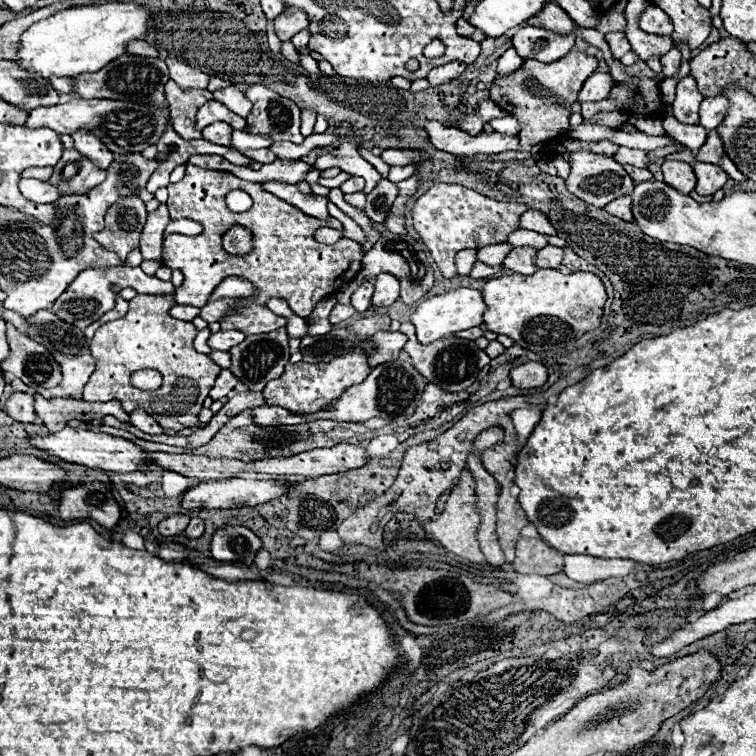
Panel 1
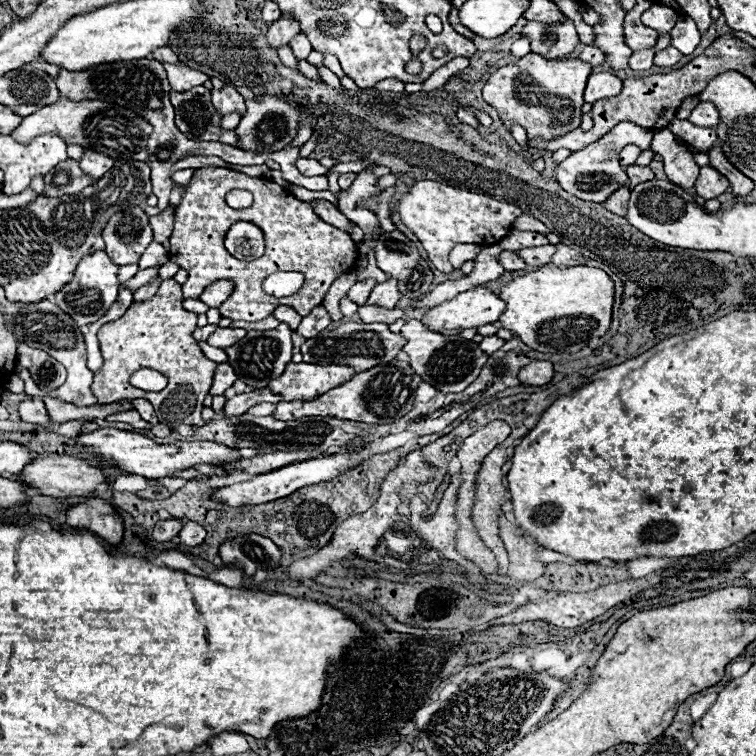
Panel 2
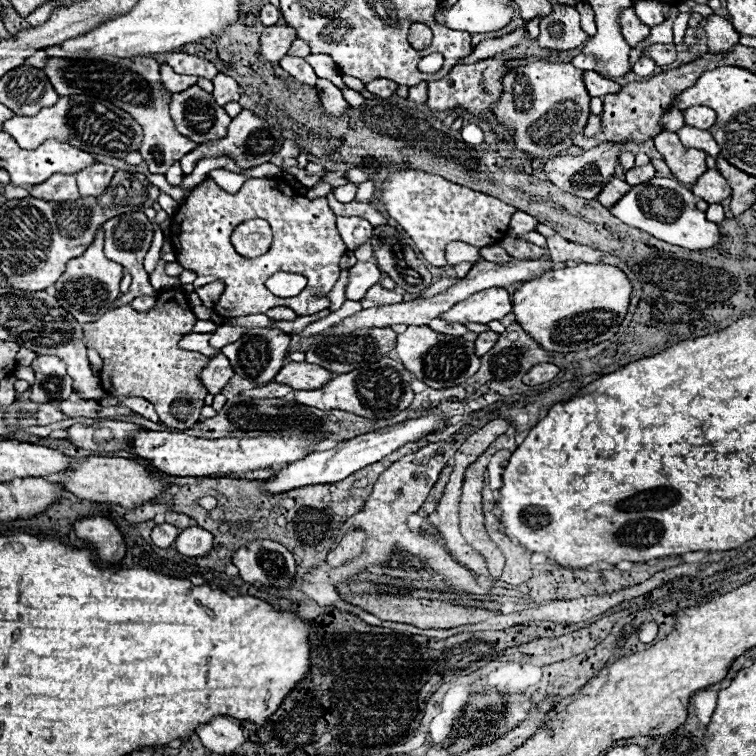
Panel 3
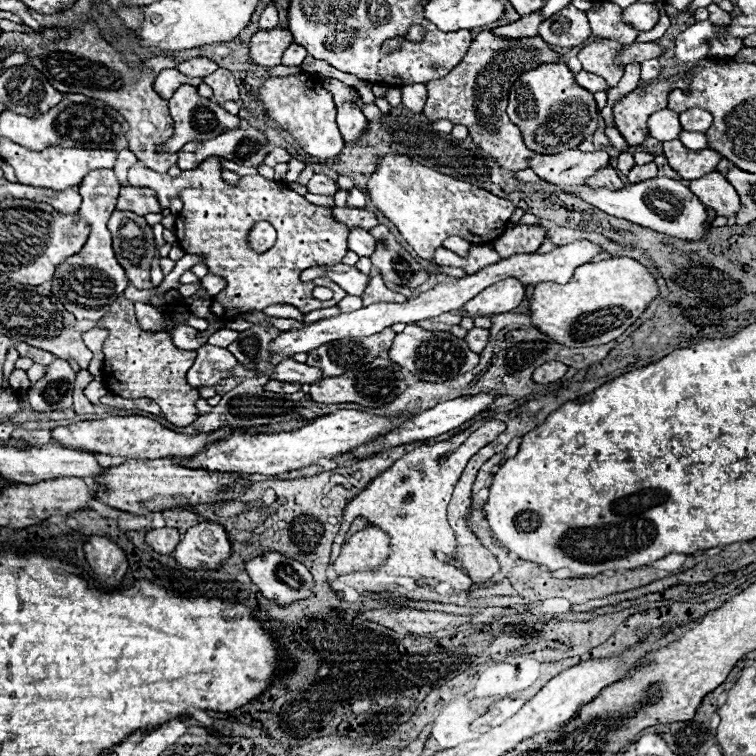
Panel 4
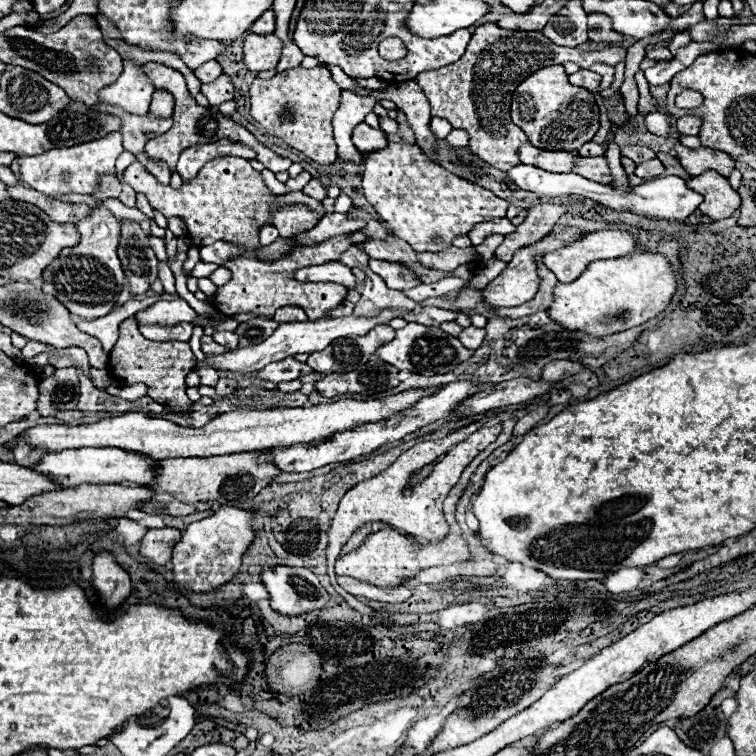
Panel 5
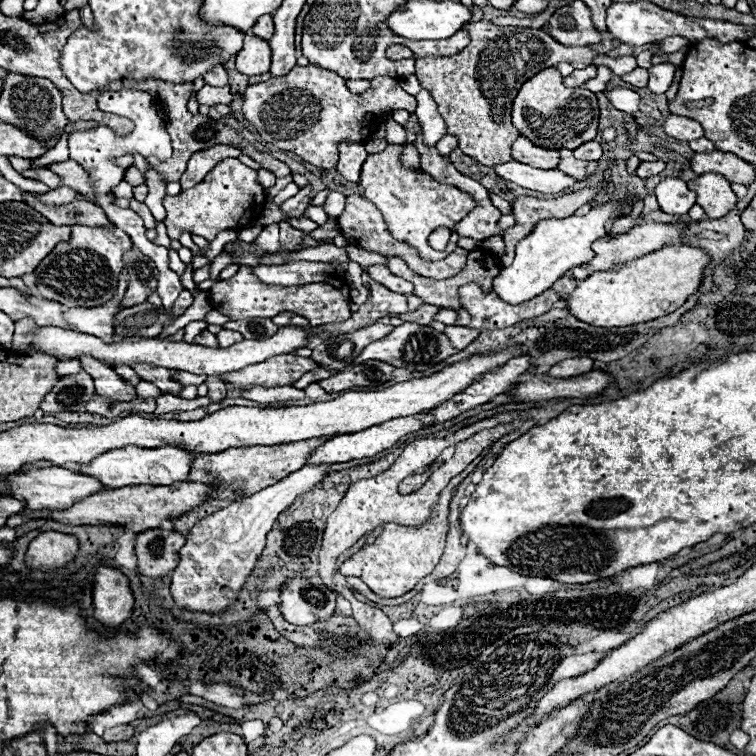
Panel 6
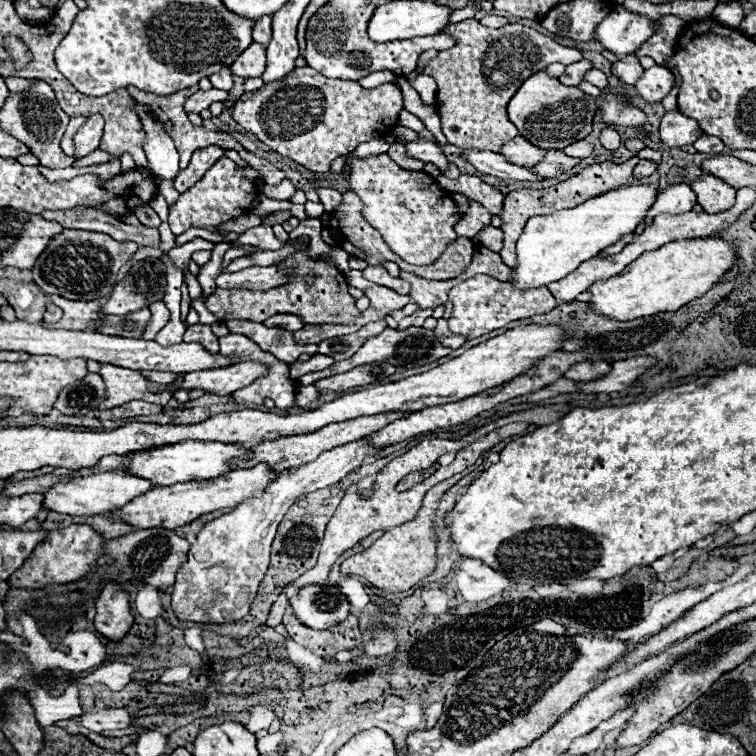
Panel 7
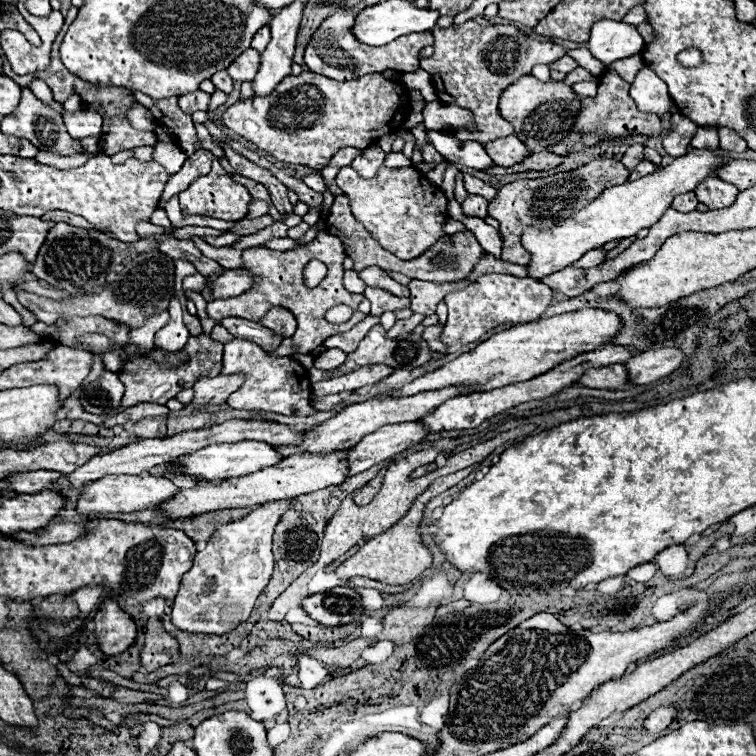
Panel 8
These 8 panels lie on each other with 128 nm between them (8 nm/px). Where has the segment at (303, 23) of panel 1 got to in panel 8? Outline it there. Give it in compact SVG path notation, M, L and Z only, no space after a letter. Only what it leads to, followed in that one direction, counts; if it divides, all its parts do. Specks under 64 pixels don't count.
M248 48L246 52L242 52L242 56L238 56L238 60L234 60L228 66L228 74L234 80L246 82L246 80L254 80L254 76L258 74L260 68L260 52L254 52L254 48Z

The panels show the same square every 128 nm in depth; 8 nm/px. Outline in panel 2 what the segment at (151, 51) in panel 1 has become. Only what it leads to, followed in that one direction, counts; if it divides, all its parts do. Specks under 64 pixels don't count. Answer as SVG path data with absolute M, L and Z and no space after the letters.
M166 46L166 48L156 48L152 54L150 54L154 60L160 60L160 62L172 62L172 64L180 64L180 60L176 58L176 54Z

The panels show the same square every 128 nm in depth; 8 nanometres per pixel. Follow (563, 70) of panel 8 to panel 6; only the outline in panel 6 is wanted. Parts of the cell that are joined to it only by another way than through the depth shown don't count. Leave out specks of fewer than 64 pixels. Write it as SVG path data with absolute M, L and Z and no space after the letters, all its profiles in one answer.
M588 66L582 70L574 70L570 76L564 78L564 84L570 88L582 88L586 84L586 80L590 80L594 76L596 76L596 66Z

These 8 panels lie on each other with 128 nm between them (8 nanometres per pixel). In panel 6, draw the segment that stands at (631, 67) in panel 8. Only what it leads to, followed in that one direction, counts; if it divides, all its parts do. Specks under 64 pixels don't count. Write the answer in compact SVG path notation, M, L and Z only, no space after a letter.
M634 68L626 76L622 76L622 80L628 82L628 84L632 84L634 88L644 88L646 80L648 80L648 70L646 68Z

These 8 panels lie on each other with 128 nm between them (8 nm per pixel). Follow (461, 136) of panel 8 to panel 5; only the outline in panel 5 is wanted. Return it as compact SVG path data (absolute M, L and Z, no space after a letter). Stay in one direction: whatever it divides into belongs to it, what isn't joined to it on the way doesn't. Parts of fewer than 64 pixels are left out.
M484 24L484 26L476 28L464 56L456 64L444 66L444 68L434 70L434 72L422 72L416 78L416 82L420 84L422 92L430 100L432 116L434 118L436 116L446 118L454 128L466 130L470 134L470 144L468 144L470 152L476 154L478 158L482 158L484 162L488 162L490 166L506 172L506 170L514 168L514 164L520 164L518 148L528 142L526 134L516 124L512 124L512 120L510 120L510 100L512 100L514 88L522 80L526 80L530 74L534 74L540 68L554 66L554 64L564 64L564 62L578 62L582 68L590 68L594 62L604 62L604 64L616 66L618 62L626 62L626 54L628 54L626 48L616 48L616 46L614 48L604 48L600 52L564 48L564 46L552 44L542 32L514 32L514 30L498 28L496 24Z

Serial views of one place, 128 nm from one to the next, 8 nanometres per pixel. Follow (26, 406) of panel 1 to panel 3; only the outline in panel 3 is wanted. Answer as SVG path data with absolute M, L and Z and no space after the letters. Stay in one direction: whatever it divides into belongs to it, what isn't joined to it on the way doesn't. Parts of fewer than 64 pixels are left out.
M40 404L40 406L36 408L36 412L34 412L34 418L40 420L42 426L46 426L46 424L52 424L52 422L60 422L60 420L64 420L66 416L56 408L56 404Z

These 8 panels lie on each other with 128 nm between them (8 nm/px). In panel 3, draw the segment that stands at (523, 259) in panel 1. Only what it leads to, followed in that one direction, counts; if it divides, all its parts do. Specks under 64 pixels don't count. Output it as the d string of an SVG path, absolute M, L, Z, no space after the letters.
M490 246L490 248L480 248L480 256L484 258L484 260L490 260L490 262L494 262L494 264L506 264L506 262L510 262L512 258L504 252L504 248L502 246Z

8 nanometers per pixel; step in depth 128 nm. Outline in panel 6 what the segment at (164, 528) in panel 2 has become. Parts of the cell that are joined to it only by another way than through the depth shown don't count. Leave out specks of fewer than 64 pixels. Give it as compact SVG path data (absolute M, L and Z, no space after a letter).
M150 528L140 532L136 538L138 572L150 578L160 578L170 574L178 564L178 550L186 538L176 530Z

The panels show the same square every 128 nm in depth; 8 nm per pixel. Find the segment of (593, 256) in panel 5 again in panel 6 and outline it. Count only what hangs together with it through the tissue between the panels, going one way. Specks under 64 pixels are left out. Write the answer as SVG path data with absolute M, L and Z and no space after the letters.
M678 220L674 224L662 224L662 222L650 222L650 224L638 224L634 228L630 228L626 234L620 234L616 238L612 236L606 236L602 240L596 240L592 244L592 250L594 250L594 260L586 262L586 264L580 264L576 268L570 268L570 272L564 272L564 276L560 276L556 280L556 284L552 286L560 298L564 298L566 294L570 294L576 284L580 280L584 280L586 276L594 274L594 272L600 272L600 270L606 270L606 268L612 268L616 262L618 264L626 264L626 262L632 262L636 258L642 258L646 252L654 252L658 248L662 248L664 244L670 244L670 242L676 242L680 238L680 228L684 228L686 222L684 220Z

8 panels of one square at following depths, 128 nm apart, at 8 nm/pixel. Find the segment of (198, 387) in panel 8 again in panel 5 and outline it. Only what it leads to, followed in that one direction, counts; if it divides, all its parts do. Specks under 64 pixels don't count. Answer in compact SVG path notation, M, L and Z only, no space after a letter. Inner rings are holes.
M288 356L286 360L280 360L280 362L274 362L274 364L268 364L266 368L262 368L258 372L258 378L270 380L270 382L276 382L278 384L278 382L296 380L296 378L306 376L310 372L312 372L312 368L306 362L298 362L292 356ZM111 384L105 391L112 395L128 401L134 401L138 398L147 395L147 386L145 384L135 384L132 386L117 386Z

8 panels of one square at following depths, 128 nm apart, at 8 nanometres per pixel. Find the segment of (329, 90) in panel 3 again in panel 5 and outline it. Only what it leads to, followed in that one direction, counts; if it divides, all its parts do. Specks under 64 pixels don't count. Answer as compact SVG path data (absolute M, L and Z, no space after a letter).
M366 122L358 124L352 130L352 142L360 152L374 152L374 150L380 150L380 148L384 148L388 144L386 134L382 130L370 128Z

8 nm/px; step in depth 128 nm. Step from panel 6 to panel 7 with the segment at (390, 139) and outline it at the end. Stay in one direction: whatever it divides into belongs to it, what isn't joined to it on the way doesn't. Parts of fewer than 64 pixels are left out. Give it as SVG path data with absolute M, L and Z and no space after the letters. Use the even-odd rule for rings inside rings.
M416 76L414 82L410 82L412 88L420 94L420 98L426 105L436 104L436 82L430 76ZM416 138L412 142L406 142L407 155L409 157L424 160L424 162L432 162L436 164L442 172L448 168L448 160L442 154L442 150L438 148L438 144L434 144L432 140L426 138Z

